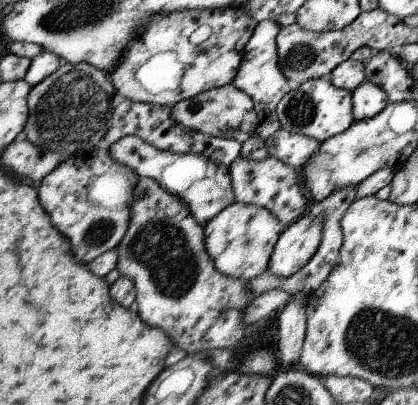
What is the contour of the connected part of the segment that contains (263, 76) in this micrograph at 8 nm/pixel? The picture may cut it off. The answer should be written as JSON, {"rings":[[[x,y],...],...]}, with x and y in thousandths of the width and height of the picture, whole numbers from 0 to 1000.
{"rings":[[[629,49],[615,59],[600,99],[586,114],[577,163],[555,205],[605,247],[608,272],[617,289],[615,333],[629,346],[670,321],[667,296],[658,284],[660,264],[677,237],[701,220],[701,207],[689,200],[667,168],[667,128],[663,126],[667,79],[672,79],[672,64],[658,49]]]}

